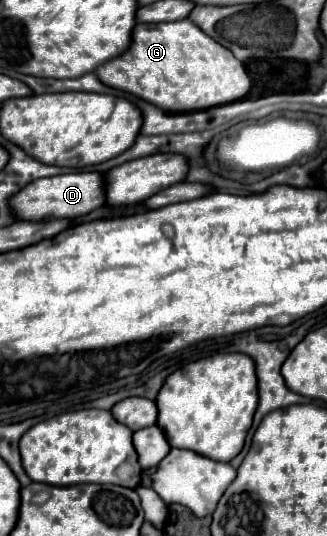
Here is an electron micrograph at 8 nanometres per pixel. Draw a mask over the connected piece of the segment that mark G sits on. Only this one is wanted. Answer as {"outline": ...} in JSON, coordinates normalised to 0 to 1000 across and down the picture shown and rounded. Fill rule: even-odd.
{"outline":[[[581,37],[416,45],[391,97],[294,127],[294,142],[306,142],[336,164],[453,187],[459,194],[532,213],[618,205],[587,198],[648,201],[661,194],[734,187],[771,160],[740,116],[722,112],[703,93],[612,60]]]}

